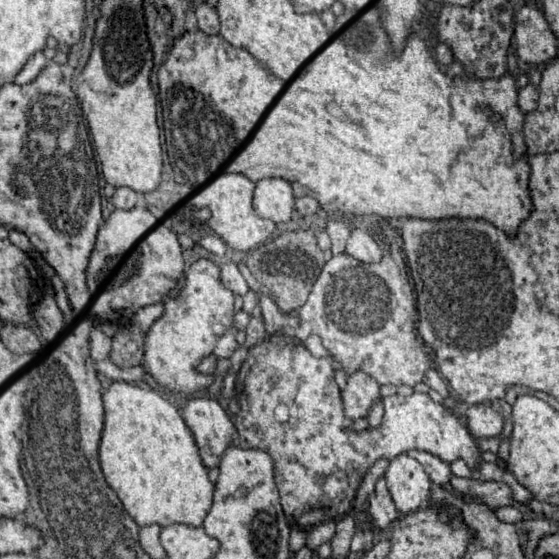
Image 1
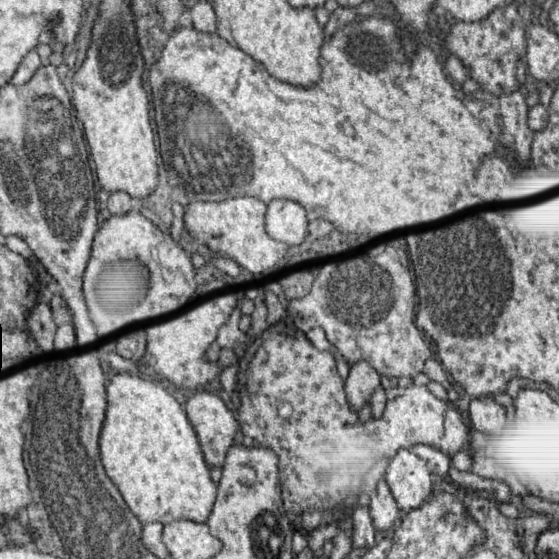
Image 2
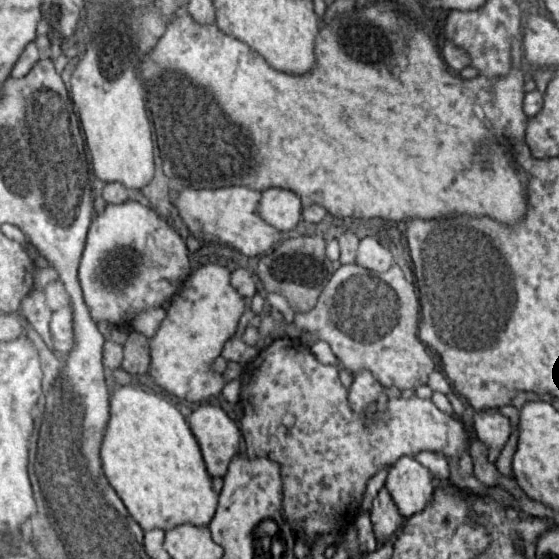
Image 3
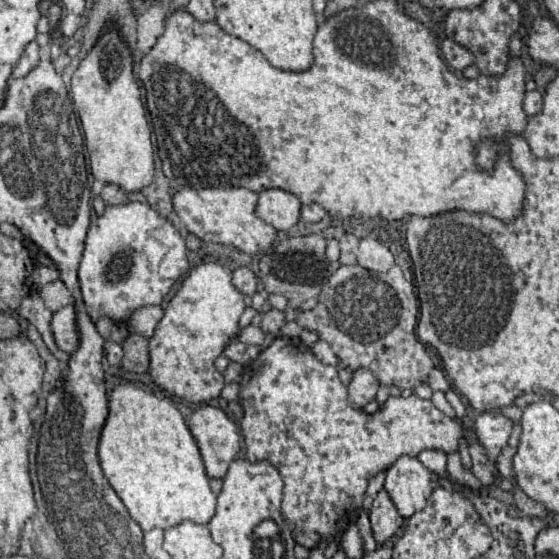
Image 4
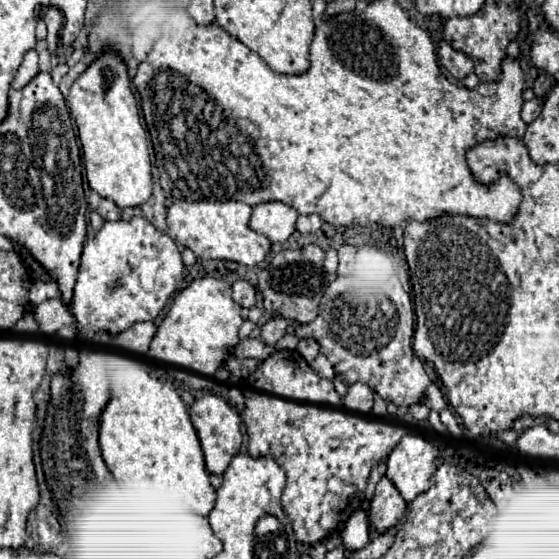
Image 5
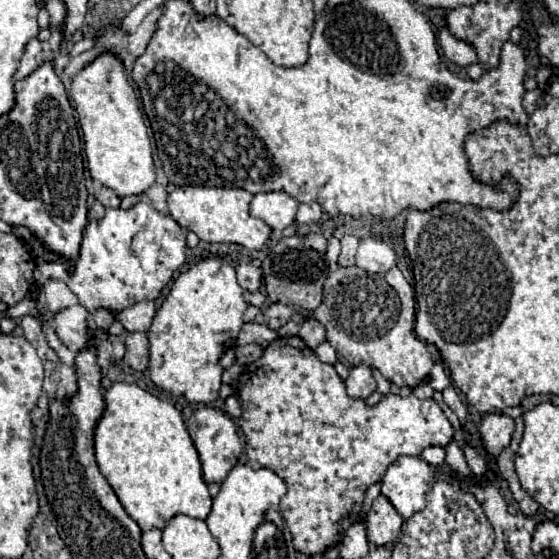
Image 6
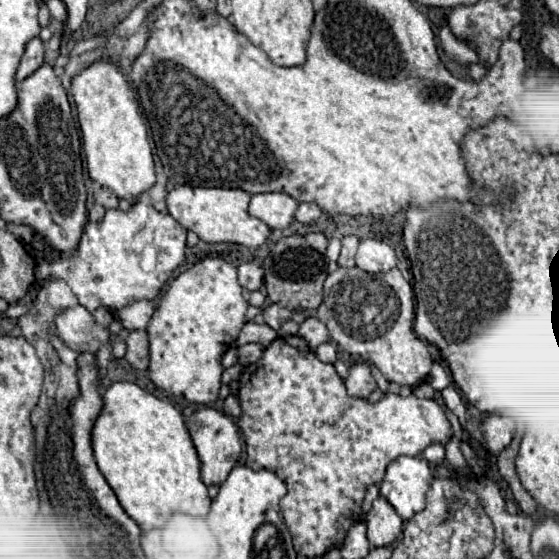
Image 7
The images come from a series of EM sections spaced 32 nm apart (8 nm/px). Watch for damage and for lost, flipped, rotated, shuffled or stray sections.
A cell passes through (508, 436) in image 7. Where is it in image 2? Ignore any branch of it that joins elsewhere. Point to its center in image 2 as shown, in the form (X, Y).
(487, 417)

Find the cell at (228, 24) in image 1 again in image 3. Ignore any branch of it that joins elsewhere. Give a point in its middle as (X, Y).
(249, 1)

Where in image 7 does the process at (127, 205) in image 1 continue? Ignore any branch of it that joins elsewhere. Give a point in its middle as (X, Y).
(105, 198)

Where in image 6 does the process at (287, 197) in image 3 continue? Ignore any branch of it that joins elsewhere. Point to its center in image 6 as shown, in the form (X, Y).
(278, 209)

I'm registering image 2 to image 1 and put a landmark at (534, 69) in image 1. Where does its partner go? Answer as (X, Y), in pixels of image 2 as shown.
(544, 87)

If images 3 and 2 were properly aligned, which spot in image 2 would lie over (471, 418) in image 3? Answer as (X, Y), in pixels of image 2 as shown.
(468, 407)

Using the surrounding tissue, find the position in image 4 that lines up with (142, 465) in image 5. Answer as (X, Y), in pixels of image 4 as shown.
(140, 474)

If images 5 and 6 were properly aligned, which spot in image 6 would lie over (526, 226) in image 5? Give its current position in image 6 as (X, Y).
(527, 219)

